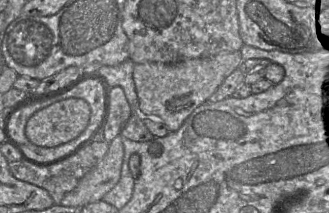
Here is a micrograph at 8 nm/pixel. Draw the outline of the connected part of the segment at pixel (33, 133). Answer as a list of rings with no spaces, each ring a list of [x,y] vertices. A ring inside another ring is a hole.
[[[67,98],[34,113],[25,135],[40,147],[57,147],[78,137],[90,119],[90,107],[82,98]]]

